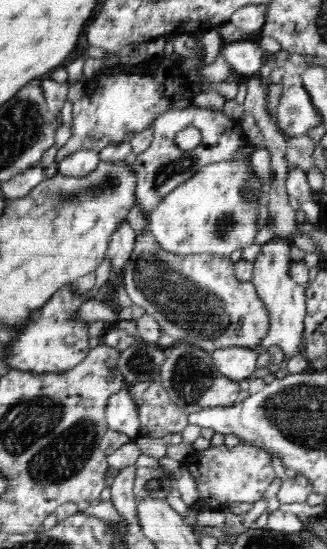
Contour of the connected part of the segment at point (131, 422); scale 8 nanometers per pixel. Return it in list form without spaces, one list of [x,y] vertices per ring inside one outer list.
[[[123,388],[109,397],[106,407],[105,421],[108,429],[121,432],[131,439],[137,438],[141,419],[128,388]]]

